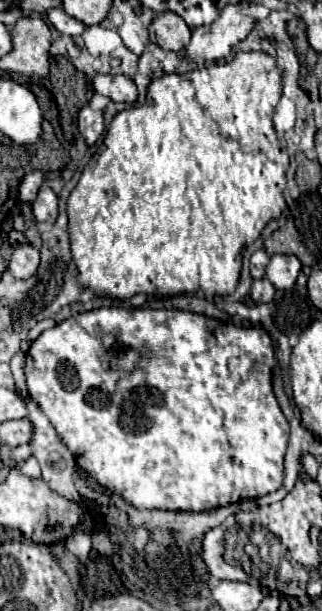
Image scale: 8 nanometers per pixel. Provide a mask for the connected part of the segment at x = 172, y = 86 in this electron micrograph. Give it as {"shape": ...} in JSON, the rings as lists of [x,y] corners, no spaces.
{"shape":[[[249,51],[249,53],[237,53],[235,59],[231,63],[215,63],[215,65],[209,65],[209,67],[203,67],[203,69],[193,69],[189,73],[165,73],[161,77],[155,77],[151,79],[149,87],[147,87],[147,97],[145,97],[145,103],[139,105],[139,107],[131,107],[131,109],[125,109],[121,113],[117,113],[107,129],[107,135],[103,139],[103,145],[107,149],[97,149],[95,155],[91,157],[91,161],[87,163],[77,187],[71,191],[69,195],[69,201],[67,201],[67,213],[69,213],[69,239],[71,239],[71,253],[73,253],[73,261],[77,261],[77,271],[79,271],[79,281],[81,281],[81,287],[87,287],[87,289],[93,289],[97,295],[111,295],[111,297],[117,297],[117,299],[129,299],[137,293],[145,293],[145,295],[161,295],[161,297],[169,297],[169,295],[179,295],[179,293],[195,293],[195,291],[203,291],[205,295],[231,295],[237,287],[237,281],[239,281],[239,271],[241,271],[241,259],[243,259],[243,249],[255,241],[261,231],[267,227],[267,223],[271,219],[277,219],[281,215],[281,211],[285,209],[285,197],[283,197],[283,191],[285,191],[285,171],[289,169],[290,160],[287,151],[285,151],[285,145],[281,143],[281,139],[277,137],[277,131],[273,127],[273,117],[271,113],[275,113],[275,107],[281,99],[281,71],[277,69],[277,63],[275,63],[275,57],[263,53],[263,51]]]}

